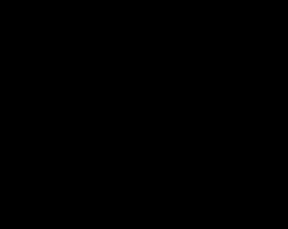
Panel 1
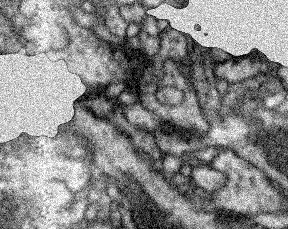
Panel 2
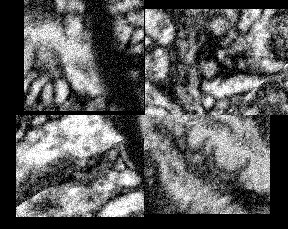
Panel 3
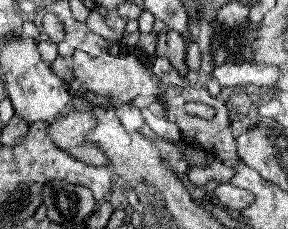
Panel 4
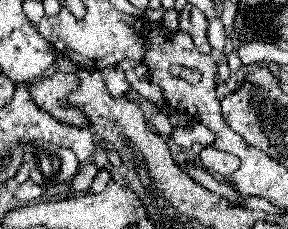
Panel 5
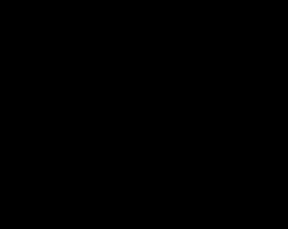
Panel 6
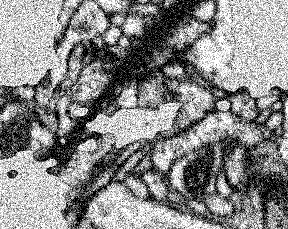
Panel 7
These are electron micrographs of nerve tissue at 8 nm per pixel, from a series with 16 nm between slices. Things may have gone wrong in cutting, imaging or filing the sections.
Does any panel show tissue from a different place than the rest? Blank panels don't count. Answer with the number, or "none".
none

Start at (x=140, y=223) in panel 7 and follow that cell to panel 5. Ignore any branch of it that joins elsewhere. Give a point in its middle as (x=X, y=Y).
(x=116, y=209)

